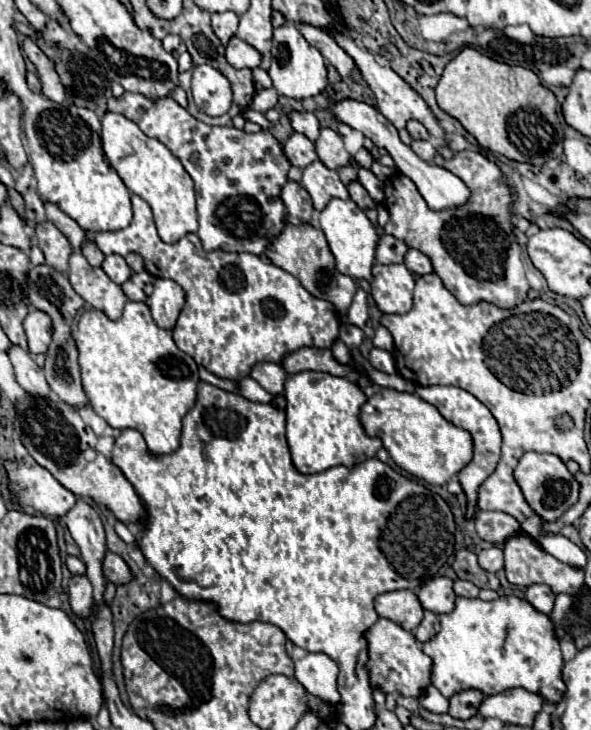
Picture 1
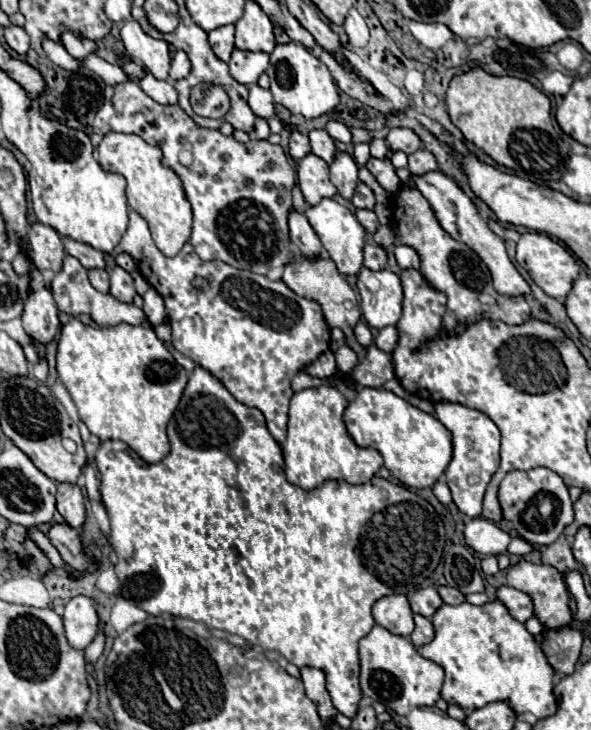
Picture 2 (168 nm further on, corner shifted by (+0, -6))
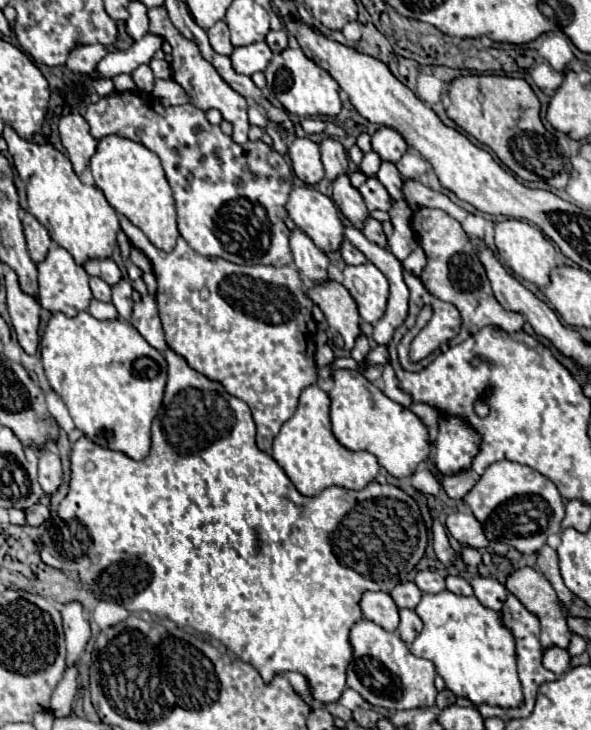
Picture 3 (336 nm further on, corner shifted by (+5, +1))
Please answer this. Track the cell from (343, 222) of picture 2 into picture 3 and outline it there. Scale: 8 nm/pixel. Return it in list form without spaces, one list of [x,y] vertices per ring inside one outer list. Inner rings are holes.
[[[292,187],[290,191],[290,199],[288,203],[284,205],[286,209],[286,215],[294,221],[294,225],[306,233],[314,245],[322,251],[336,251],[342,243],[342,229],[344,229],[344,223],[342,223],[342,215],[338,211],[338,207],[334,205],[332,199],[328,199],[326,195],[322,195],[320,191],[316,191],[314,187]]]

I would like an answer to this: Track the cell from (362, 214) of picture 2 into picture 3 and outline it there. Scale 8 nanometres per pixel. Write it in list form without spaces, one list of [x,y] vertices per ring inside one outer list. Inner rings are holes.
[[[368,219],[366,221],[366,229],[362,229],[362,233],[366,235],[366,239],[368,241],[372,241],[372,243],[376,243],[376,245],[380,245],[380,247],[386,247],[386,235],[384,235],[384,231],[382,231],[382,225],[376,221],[376,219]]]

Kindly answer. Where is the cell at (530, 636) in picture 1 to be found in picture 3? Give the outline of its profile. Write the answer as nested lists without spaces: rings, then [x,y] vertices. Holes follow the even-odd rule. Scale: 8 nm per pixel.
[[[440,591],[434,595],[422,593],[422,599],[414,611],[422,619],[424,629],[410,645],[410,653],[432,661],[436,673],[444,677],[446,689],[450,689],[456,697],[470,699],[474,705],[522,705],[514,635],[502,625],[498,611],[482,607],[476,597],[460,597],[450,591]]]

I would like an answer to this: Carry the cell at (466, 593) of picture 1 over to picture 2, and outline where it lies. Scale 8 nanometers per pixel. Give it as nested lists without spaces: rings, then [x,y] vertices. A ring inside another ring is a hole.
[[[439,586],[439,594],[441,594],[443,602],[451,604],[451,606],[459,606],[465,602],[465,596],[457,588],[451,588],[451,586]]]

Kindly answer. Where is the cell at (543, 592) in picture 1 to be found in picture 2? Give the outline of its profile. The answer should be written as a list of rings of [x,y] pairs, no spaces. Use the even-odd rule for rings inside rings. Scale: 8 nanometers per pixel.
[[[503,586],[497,590],[497,598],[499,598],[499,602],[503,602],[509,608],[511,616],[515,616],[519,622],[527,622],[535,614],[533,600],[521,590],[515,590],[511,586]]]

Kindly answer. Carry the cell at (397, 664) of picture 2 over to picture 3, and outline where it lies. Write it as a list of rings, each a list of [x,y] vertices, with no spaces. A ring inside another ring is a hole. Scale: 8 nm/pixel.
[[[368,619],[358,621],[350,629],[352,661],[346,671],[346,685],[358,691],[370,705],[384,709],[416,709],[430,707],[438,695],[434,687],[436,669],[428,659],[414,657],[398,633],[384,631]]]

